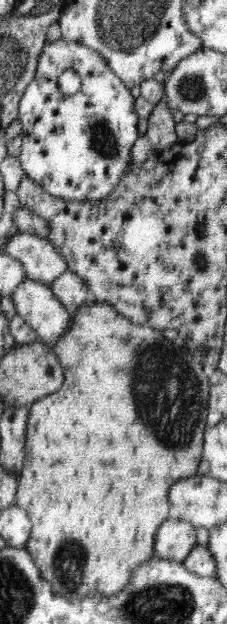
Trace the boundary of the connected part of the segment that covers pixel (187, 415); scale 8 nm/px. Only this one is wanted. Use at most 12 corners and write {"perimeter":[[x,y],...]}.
{"perimeter":[[106,302],[51,347],[16,506],[65,598],[155,558],[197,355]]}

